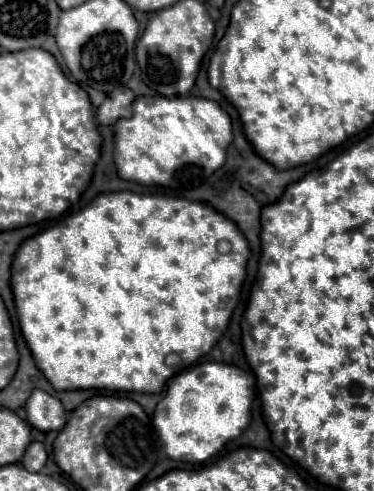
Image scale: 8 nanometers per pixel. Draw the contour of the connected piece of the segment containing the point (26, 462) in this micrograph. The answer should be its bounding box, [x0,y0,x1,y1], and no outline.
[22,442,46,472]

